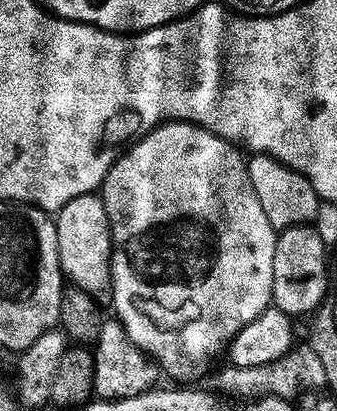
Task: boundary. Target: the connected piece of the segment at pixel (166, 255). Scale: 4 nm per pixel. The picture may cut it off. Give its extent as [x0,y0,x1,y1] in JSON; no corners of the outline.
[101,121,277,383]

